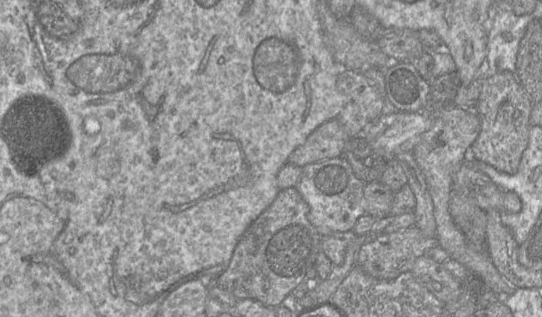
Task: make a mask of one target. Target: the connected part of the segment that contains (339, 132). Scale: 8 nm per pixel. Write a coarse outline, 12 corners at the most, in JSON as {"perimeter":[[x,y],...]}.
{"perimeter":[[335,118],[289,156],[304,167],[342,157],[350,137]]}

